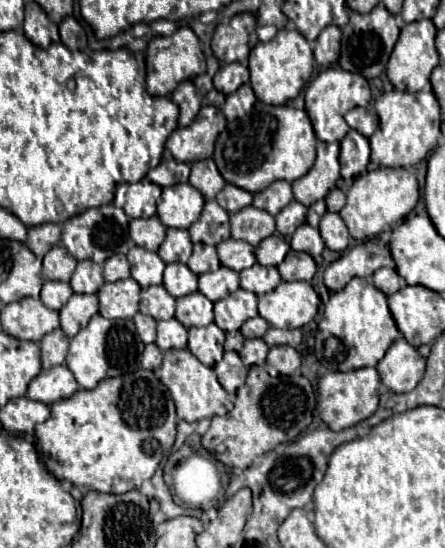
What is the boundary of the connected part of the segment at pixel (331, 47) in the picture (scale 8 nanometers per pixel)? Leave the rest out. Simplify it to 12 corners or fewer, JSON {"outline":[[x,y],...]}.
{"outline":[[326,26],[312,42],[320,66],[336,64],[342,32]]}

